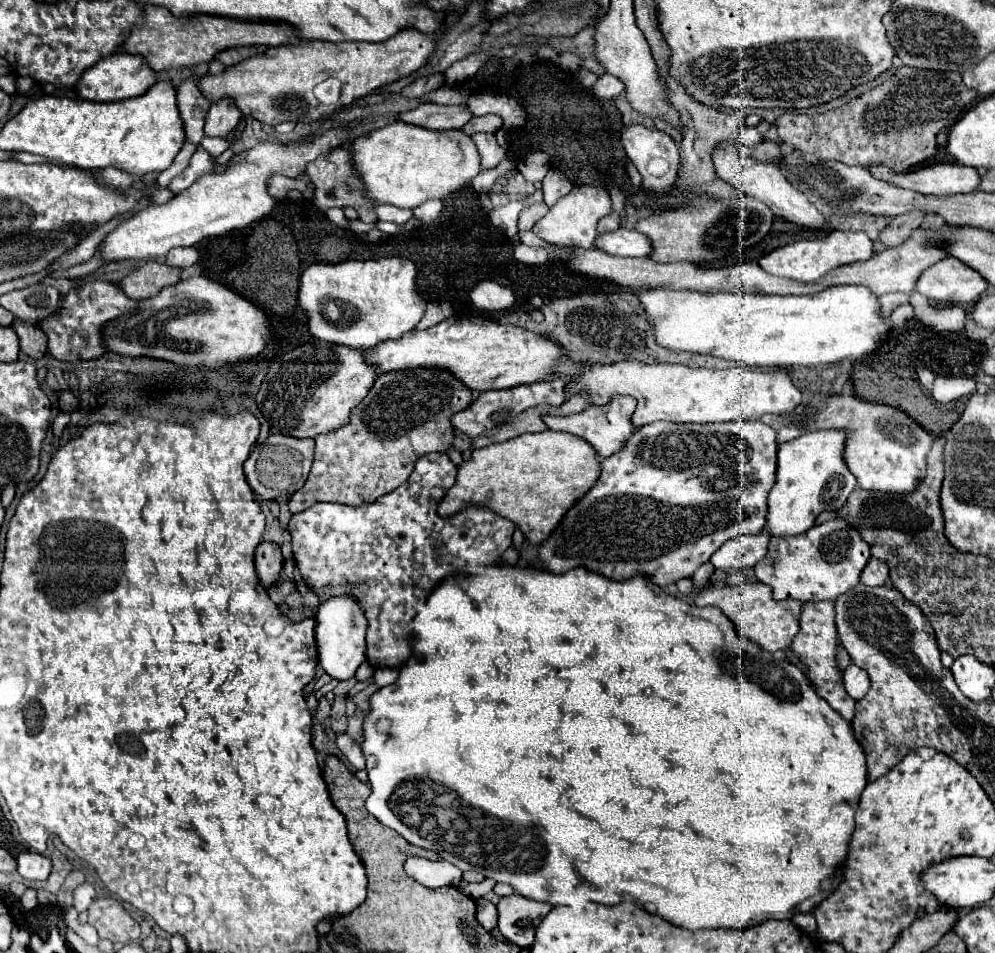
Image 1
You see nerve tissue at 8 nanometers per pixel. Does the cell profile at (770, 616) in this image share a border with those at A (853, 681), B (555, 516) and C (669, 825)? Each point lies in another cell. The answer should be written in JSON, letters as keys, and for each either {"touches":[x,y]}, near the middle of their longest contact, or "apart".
{"A":"apart","B":"apart","C":{"touches":[734,626]}}

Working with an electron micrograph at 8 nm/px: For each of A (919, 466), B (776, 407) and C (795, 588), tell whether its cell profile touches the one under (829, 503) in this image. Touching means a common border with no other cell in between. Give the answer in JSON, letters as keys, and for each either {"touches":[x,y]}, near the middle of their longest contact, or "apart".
{"A":{"touches":[844,449]},"B":"apart","C":{"touches":[793,534]}}

